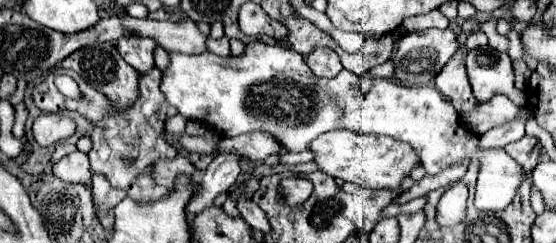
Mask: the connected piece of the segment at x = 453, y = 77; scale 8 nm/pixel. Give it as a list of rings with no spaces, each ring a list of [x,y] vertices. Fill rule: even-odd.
[[[452,59],[444,65],[444,69],[436,75],[438,91],[456,107],[456,111],[472,111],[476,107],[476,99],[472,95],[464,61]]]

